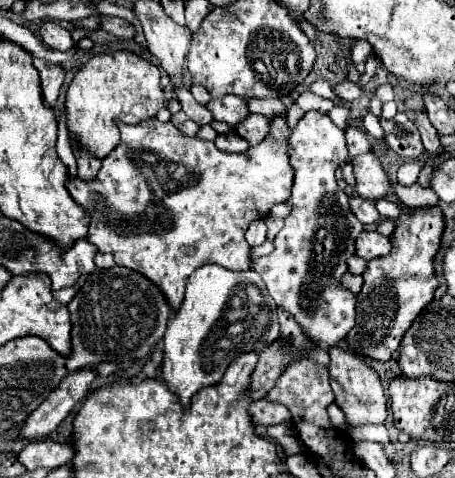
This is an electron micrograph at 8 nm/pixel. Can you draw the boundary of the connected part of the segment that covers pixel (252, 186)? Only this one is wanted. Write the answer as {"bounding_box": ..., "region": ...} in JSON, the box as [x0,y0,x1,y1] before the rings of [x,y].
{"bounding_box":[68,115,294,311],"region":[[[280,115],[280,117],[274,117],[270,119],[270,135],[266,137],[266,141],[258,143],[256,147],[248,147],[244,153],[240,155],[226,155],[222,151],[216,149],[216,145],[212,141],[204,141],[204,139],[198,139],[198,137],[188,137],[184,133],[180,133],[172,123],[160,123],[158,119],[146,119],[142,123],[136,123],[136,125],[126,125],[126,123],[118,123],[118,129],[120,129],[120,145],[110,153],[110,157],[102,159],[102,169],[98,173],[98,177],[94,181],[82,181],[82,179],[70,179],[68,181],[68,191],[72,195],[72,199],[86,209],[86,213],[90,215],[92,223],[90,223],[90,231],[88,231],[88,241],[92,245],[98,247],[100,253],[112,253],[114,259],[116,259],[116,265],[120,267],[128,267],[140,275],[144,275],[146,279],[154,281],[154,285],[162,291],[162,295],[166,297],[168,305],[172,307],[172,311],[178,311],[182,299],[184,299],[184,289],[186,289],[186,281],[188,277],[202,265],[208,265],[208,263],[214,263],[214,265],[220,265],[220,267],[226,267],[230,271],[246,271],[250,269],[250,251],[252,247],[246,243],[244,239],[244,233],[248,229],[248,225],[256,219],[264,219],[268,215],[268,211],[272,209],[272,205],[276,203],[286,203],[290,199],[290,189],[292,189],[292,183],[294,183],[294,169],[292,165],[288,163],[288,155],[286,155],[286,137],[290,133],[290,129],[286,127],[286,115]]]}

